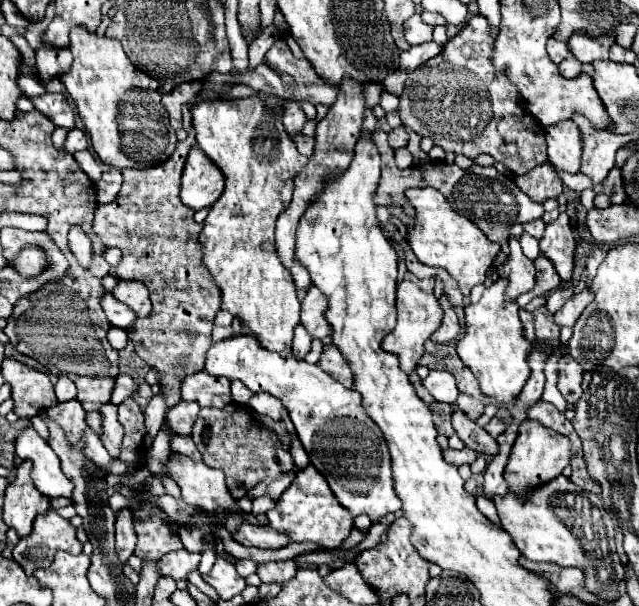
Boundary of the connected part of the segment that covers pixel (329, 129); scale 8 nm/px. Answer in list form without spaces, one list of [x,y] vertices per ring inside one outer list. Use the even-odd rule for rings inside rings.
[[[345,76],[345,80],[341,80],[341,84],[339,84],[339,92],[337,92],[335,104],[329,108],[327,116],[323,120],[319,120],[319,124],[317,124],[313,156],[307,160],[305,168],[301,170],[301,174],[295,180],[293,200],[291,200],[289,208],[277,218],[277,230],[275,230],[277,252],[283,254],[283,262],[291,270],[291,274],[295,278],[295,286],[299,290],[307,290],[309,286],[313,286],[313,282],[309,280],[309,272],[305,272],[305,268],[301,268],[297,264],[297,260],[293,258],[293,252],[295,252],[295,226],[303,218],[309,200],[321,190],[321,186],[323,186],[321,180],[325,180],[325,174],[327,172],[339,172],[339,170],[343,170],[349,164],[349,160],[353,156],[353,146],[355,146],[355,142],[357,142],[359,134],[361,134],[363,118],[365,118],[363,84],[357,84],[357,80],[349,80],[349,76]]]

